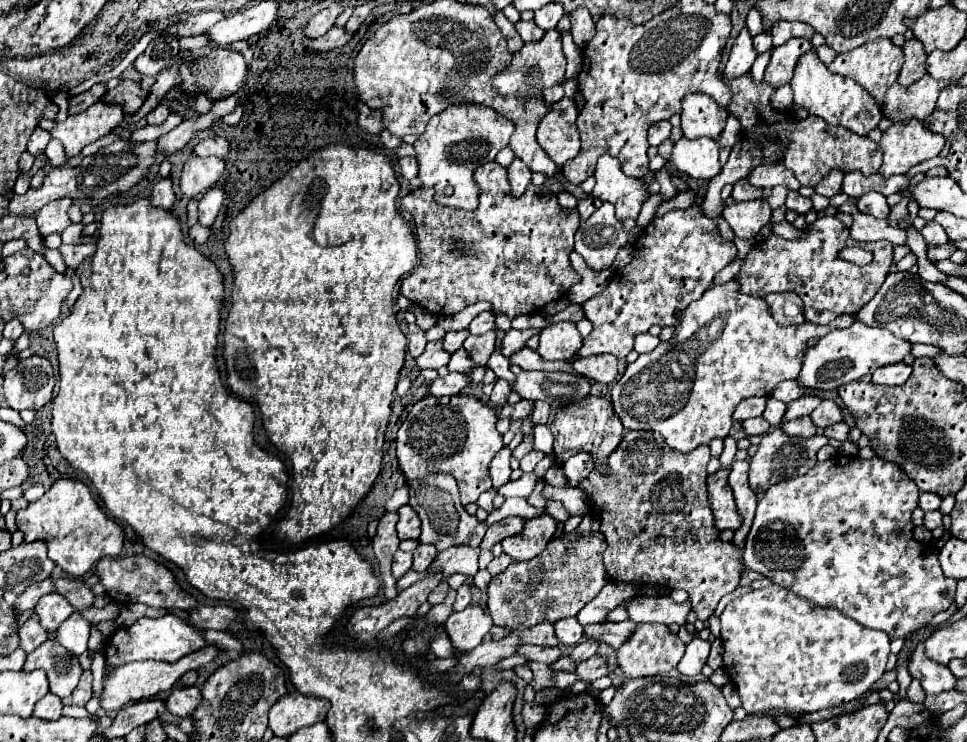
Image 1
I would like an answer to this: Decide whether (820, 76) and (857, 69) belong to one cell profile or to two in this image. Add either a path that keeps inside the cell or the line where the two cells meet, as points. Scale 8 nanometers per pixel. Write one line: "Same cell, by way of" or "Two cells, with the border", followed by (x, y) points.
Two cells, with the border (827, 66), (832, 73), (851, 77), (854, 81), (857, 81), (881, 106)

